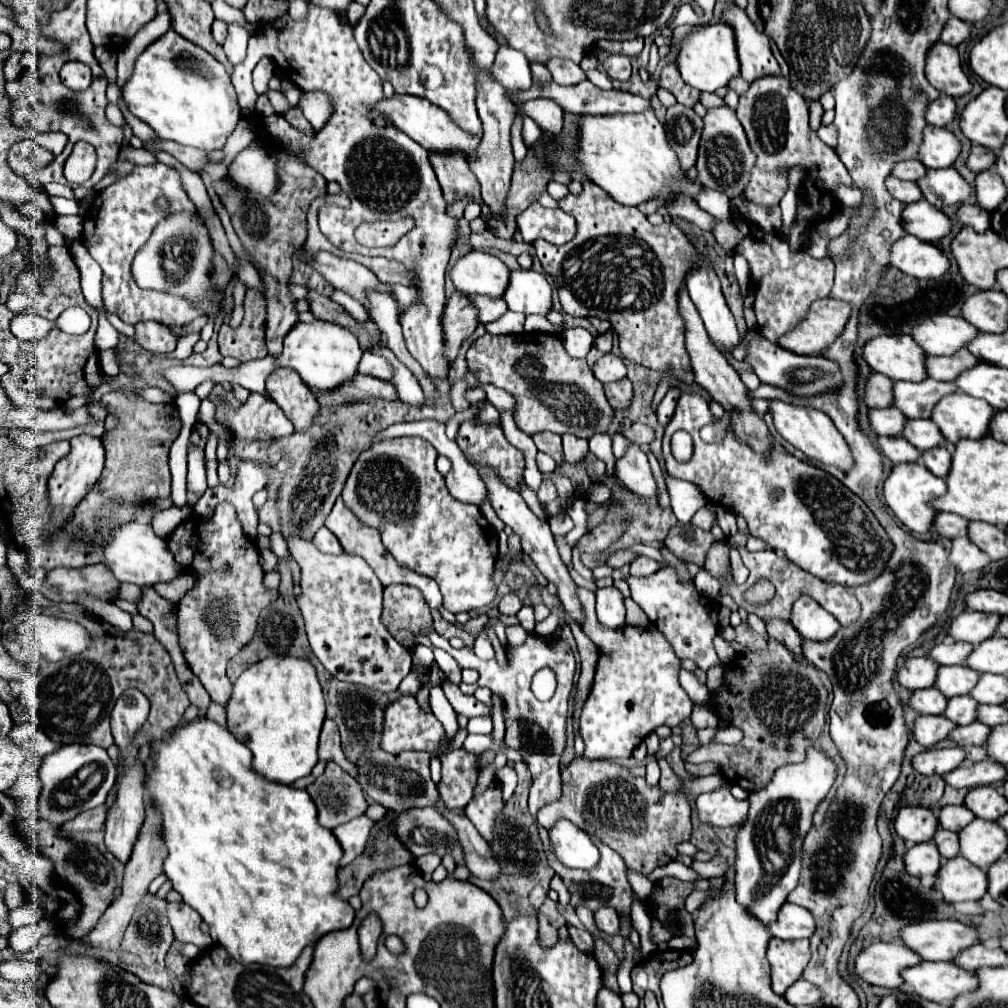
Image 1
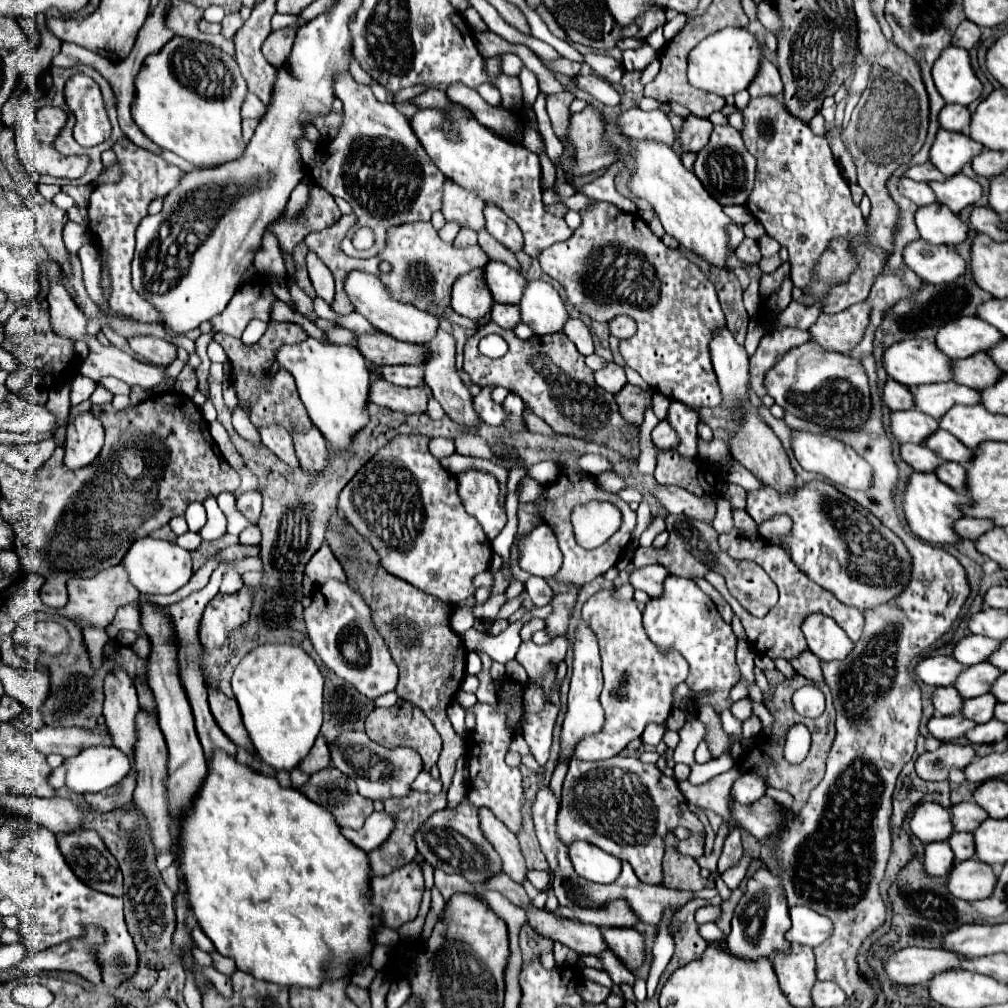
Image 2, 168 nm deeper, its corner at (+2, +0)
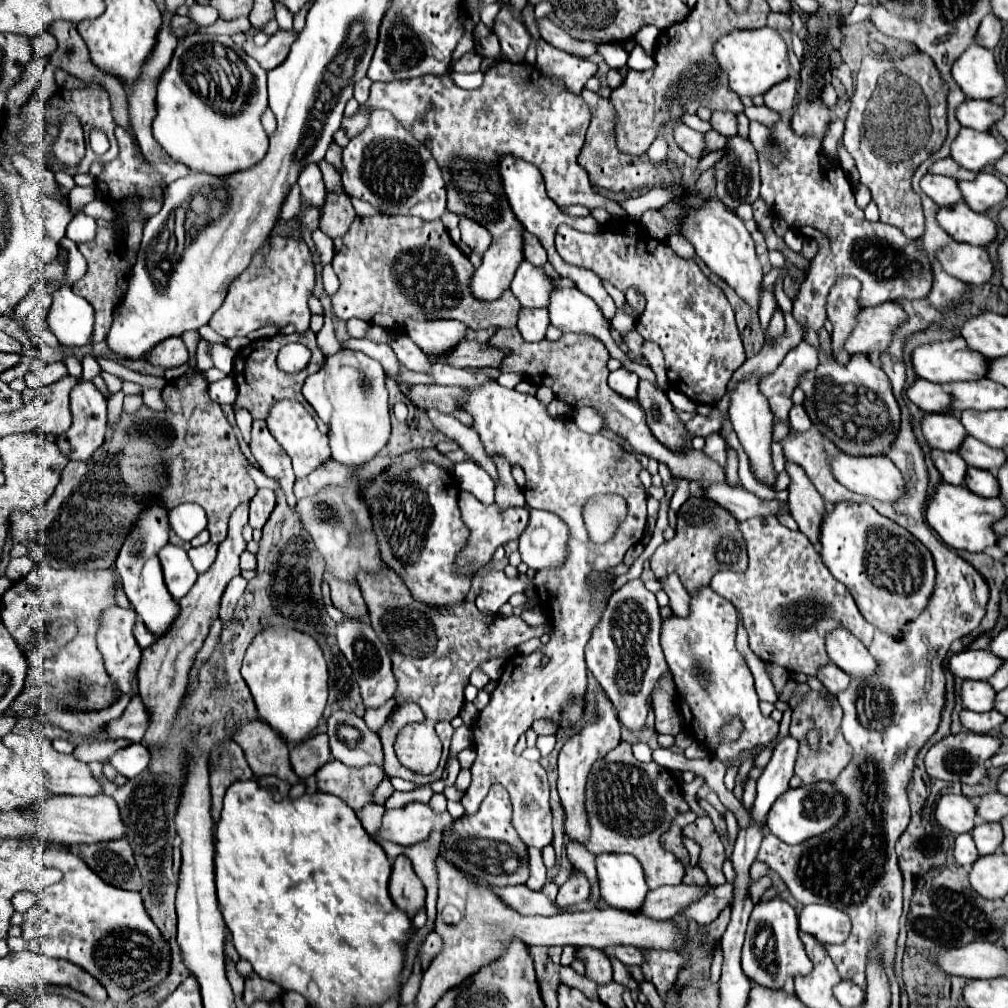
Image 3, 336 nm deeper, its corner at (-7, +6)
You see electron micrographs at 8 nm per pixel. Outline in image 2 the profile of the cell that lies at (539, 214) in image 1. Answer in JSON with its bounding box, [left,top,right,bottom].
[409,110,573,258]

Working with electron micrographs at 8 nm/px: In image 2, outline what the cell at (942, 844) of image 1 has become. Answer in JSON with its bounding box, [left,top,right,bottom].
[947,832,975,862]

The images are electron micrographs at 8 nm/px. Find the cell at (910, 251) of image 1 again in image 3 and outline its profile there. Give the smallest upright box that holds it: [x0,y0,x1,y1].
[938,242,994,284]

